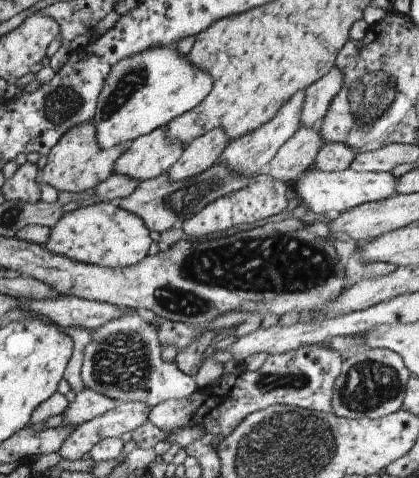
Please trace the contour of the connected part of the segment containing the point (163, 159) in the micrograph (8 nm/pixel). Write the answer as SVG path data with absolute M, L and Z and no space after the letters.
M166 126L132 141L132 146L114 162L112 174L124 174L139 183L166 173L182 155L180 142L168 142Z

